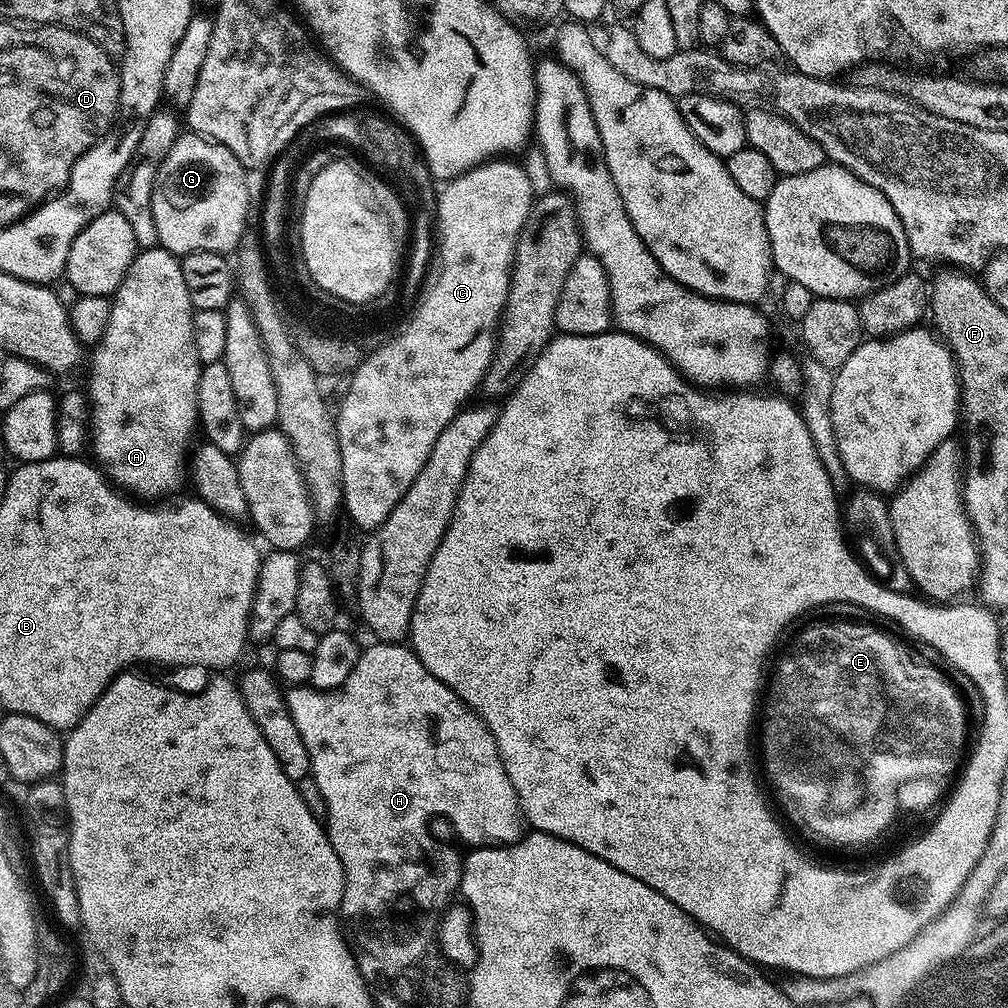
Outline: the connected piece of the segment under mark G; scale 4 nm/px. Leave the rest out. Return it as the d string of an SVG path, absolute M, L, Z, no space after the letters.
M185 131L170 146L158 178L154 182L152 209L154 226L158 226L159 247L183 258L192 252L218 252L232 254L240 247L240 239L246 234L248 226L248 184L244 181L246 169L239 158L230 154L226 146L207 136L197 136L195 132Z

